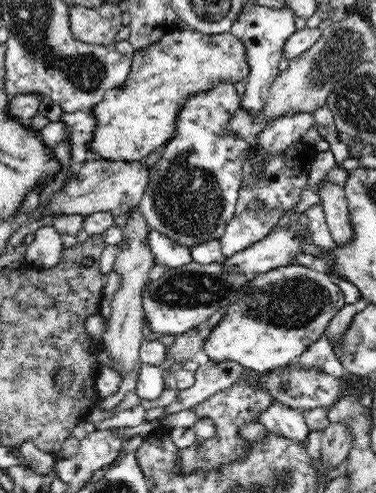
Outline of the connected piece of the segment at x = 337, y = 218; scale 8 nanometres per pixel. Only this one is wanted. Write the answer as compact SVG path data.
M329 181L317 189L317 194L320 197L318 201L325 212L328 230L336 245L347 245L349 241L353 241L355 232L353 232L353 224L351 224L351 218L349 218L344 187L341 187L335 181Z

